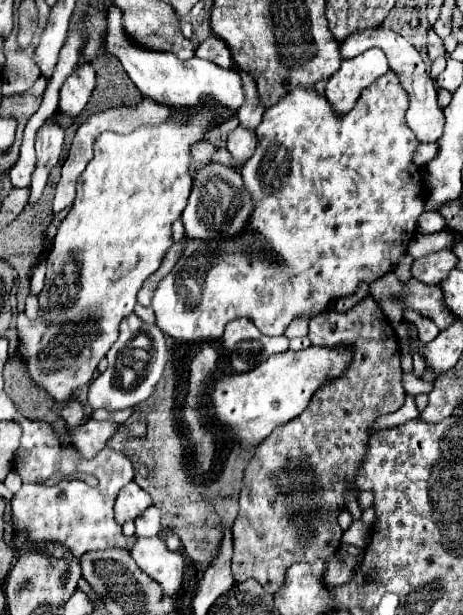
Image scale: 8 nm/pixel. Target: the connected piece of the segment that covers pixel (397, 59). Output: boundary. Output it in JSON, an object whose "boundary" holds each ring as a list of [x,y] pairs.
{"boundary":[[[371,28],[371,30],[361,30],[361,32],[351,34],[341,44],[339,52],[341,52],[341,58],[349,60],[357,54],[363,54],[371,46],[377,46],[385,52],[385,56],[389,60],[389,68],[397,74],[403,90],[409,94],[409,108],[407,108],[407,114],[405,114],[407,126],[413,130],[413,134],[417,136],[419,142],[439,142],[439,138],[443,136],[445,116],[443,116],[443,110],[437,104],[437,90],[435,90],[433,80],[429,78],[429,74],[425,70],[421,54],[401,34],[397,34],[393,30],[385,30],[385,28]]]}

